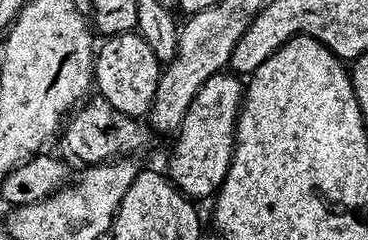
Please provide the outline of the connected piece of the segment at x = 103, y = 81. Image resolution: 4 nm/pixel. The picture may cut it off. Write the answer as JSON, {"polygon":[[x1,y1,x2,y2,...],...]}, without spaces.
{"polygon":[[136,31,124,32,118,36,108,37,105,45,98,47,93,61,93,78,96,91,115,110,128,116,144,117,155,98,155,86,161,77,162,65]]}

